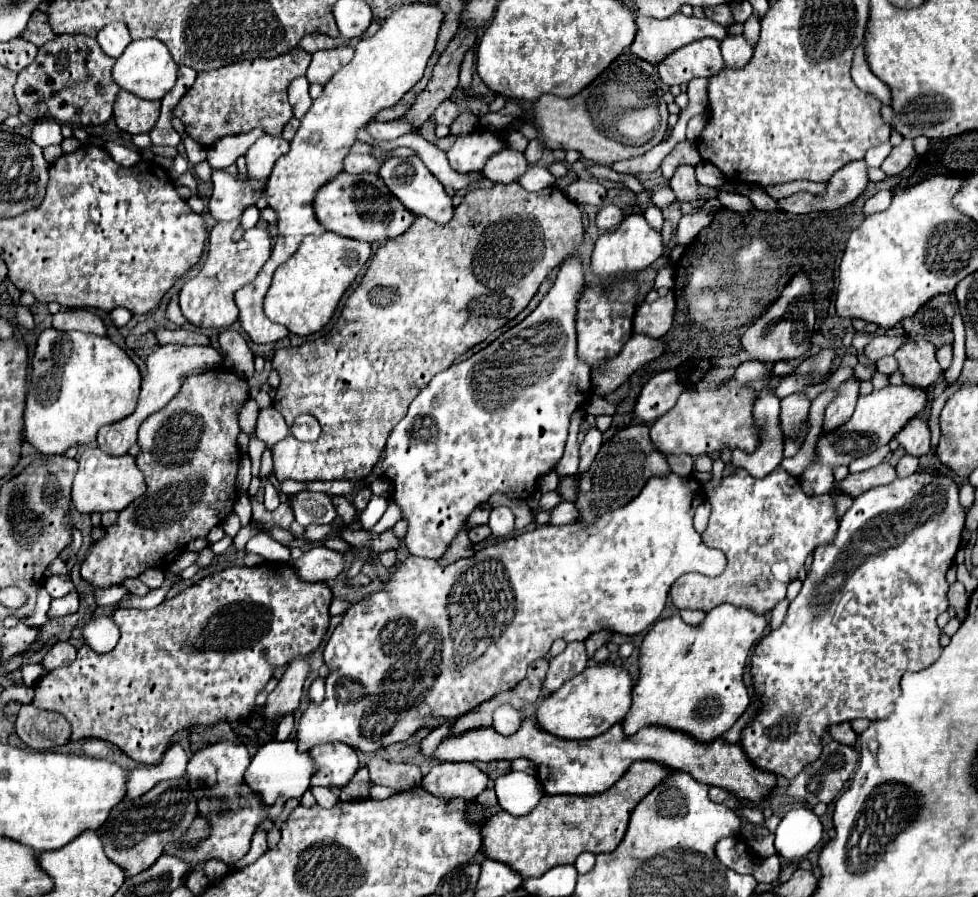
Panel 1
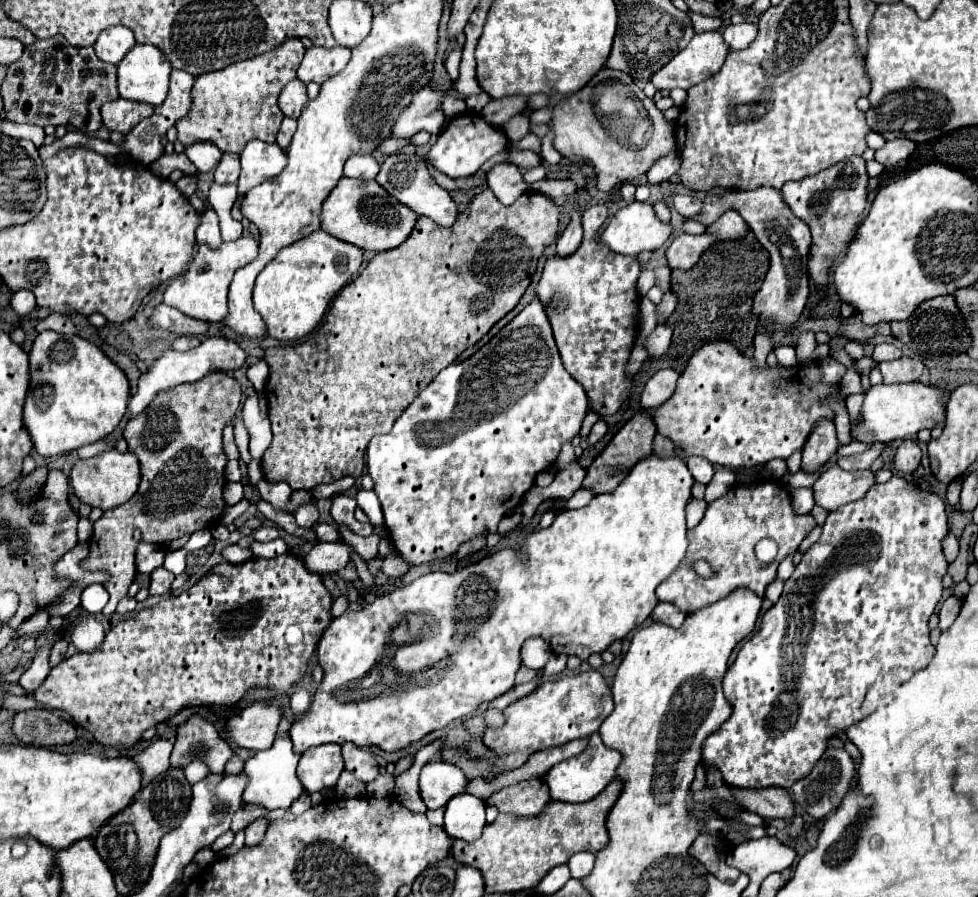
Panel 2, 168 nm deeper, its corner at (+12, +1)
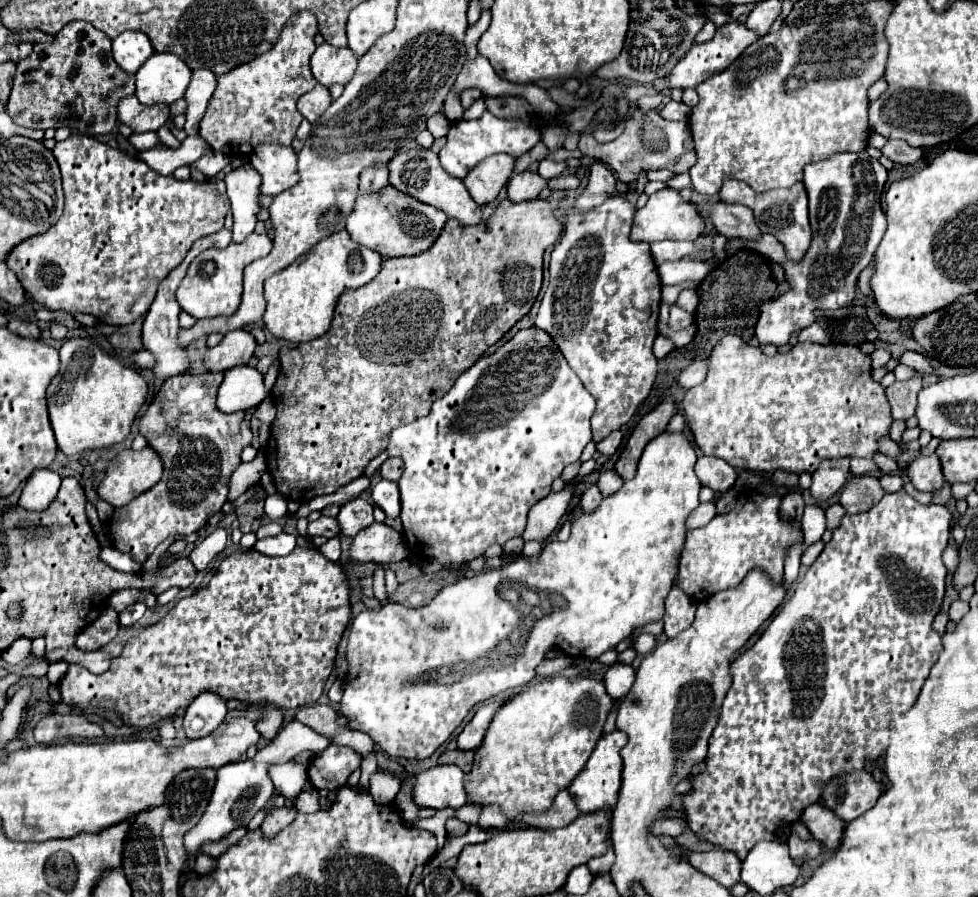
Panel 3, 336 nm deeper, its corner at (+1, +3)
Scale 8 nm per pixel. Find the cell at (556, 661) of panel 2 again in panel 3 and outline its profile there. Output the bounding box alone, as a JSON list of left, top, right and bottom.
[456,698,510,750]

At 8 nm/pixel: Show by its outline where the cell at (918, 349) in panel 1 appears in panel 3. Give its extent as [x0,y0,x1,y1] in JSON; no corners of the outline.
[886,372,922,420]

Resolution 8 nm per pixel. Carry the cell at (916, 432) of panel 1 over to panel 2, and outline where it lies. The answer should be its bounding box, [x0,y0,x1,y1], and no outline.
[895,440,923,474]

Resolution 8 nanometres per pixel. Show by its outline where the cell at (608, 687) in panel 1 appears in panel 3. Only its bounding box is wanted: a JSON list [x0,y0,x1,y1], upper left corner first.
[466,676,616,820]

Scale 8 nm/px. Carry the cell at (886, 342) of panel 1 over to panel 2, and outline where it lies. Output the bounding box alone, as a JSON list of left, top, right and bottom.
[873,344,901,362]

